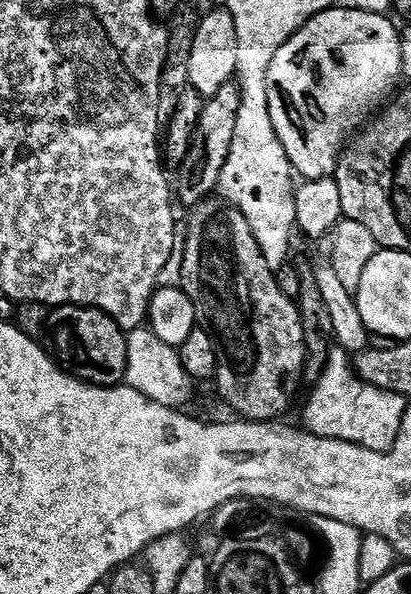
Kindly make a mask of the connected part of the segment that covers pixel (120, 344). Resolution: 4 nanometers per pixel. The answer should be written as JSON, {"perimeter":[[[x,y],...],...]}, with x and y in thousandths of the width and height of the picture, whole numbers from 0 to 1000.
{"perimeter":[[[144,515],[122,524],[117,589],[129,608],[139,609],[163,630],[192,636],[197,643],[209,643],[219,650],[294,650],[304,645],[311,620],[307,566],[309,557],[292,554],[277,535],[229,522],[221,515]]]}

